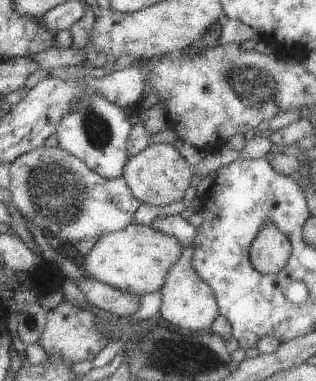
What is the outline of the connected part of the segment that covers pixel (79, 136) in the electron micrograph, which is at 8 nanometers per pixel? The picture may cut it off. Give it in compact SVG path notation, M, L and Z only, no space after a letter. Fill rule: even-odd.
M88 93L80 97L60 119L56 137L60 148L84 161L94 173L106 179L118 179L123 177L128 163L127 141L134 122L132 111L112 105L98 93Z

